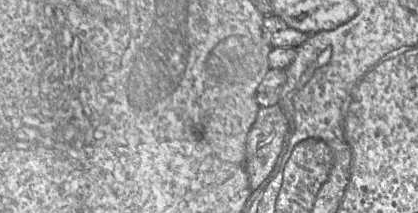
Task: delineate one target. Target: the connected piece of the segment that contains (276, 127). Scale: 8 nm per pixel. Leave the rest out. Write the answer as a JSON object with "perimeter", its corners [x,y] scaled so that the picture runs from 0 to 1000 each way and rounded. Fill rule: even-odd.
{"perimeter":[[[667,493],[622,507],[589,657],[586,798],[603,897],[634,864],[672,732],[691,620]]]}

